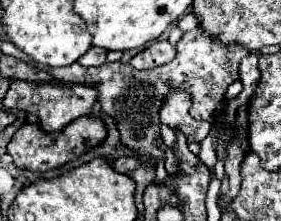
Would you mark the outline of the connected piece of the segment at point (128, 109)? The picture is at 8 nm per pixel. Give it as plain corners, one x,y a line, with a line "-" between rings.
201,27
185,31
183,37
179,39
177,55
171,63
161,65
157,69
149,71
137,71
129,63
105,63
93,69
85,69
79,63
65,65
61,69
49,69
53,79
63,81
63,83
87,83
93,85
99,91
99,103
107,115
111,115
117,121
121,141
129,149
137,149
139,159
151,161
153,165
163,159
163,151
155,145
155,139
159,137
159,107
163,103
163,97
169,93
169,87
179,87
191,93
193,105
191,105
191,115
195,119
217,119
219,113
223,113
225,107
225,89
237,79
239,71
239,61
249,55
249,49
237,43
221,45
213,37
209,37
207,31

